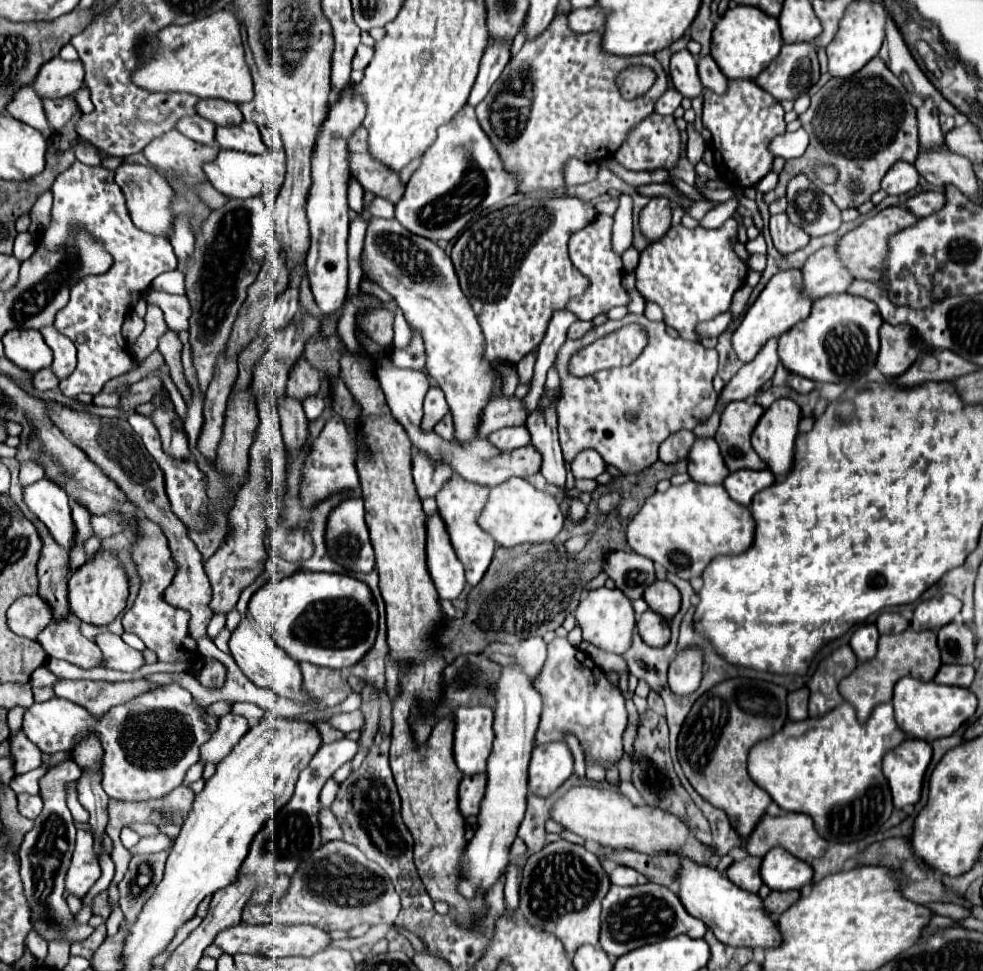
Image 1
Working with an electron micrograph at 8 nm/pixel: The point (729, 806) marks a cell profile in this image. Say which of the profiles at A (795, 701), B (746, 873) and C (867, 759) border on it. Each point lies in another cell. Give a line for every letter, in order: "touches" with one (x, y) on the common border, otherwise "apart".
A: touches (786, 707)
B: apart
C: touches (747, 759)

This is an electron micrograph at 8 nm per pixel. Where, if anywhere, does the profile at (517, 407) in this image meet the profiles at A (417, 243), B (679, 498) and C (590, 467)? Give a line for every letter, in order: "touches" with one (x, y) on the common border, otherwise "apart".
A: touches (480, 418)
B: apart
C: apart

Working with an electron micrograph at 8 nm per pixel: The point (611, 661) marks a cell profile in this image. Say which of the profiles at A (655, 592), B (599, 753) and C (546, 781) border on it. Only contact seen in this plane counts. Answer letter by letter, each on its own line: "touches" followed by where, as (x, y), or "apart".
A: apart
B: touches (592, 660)
C: apart

